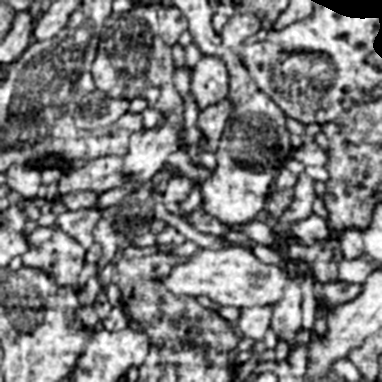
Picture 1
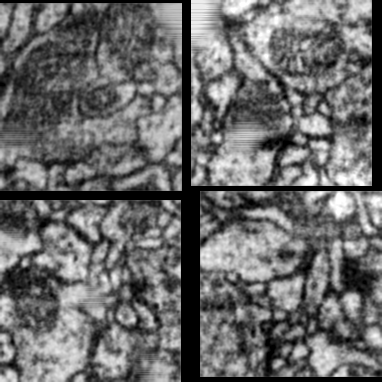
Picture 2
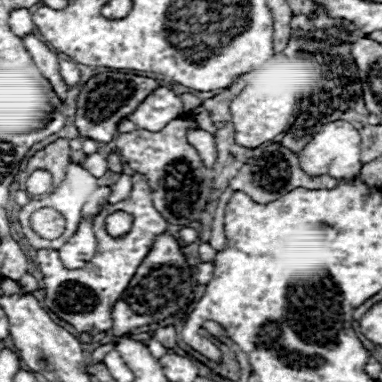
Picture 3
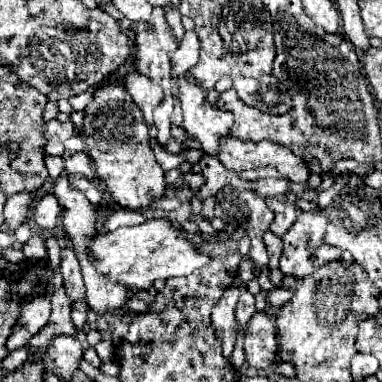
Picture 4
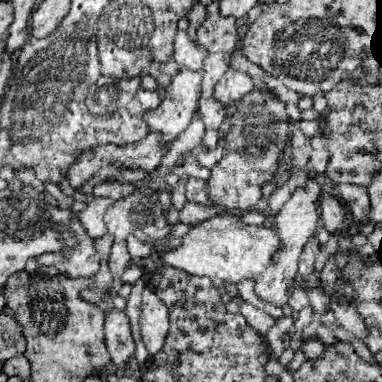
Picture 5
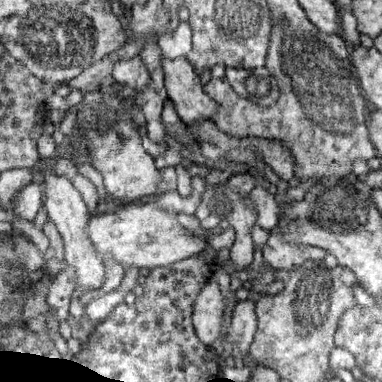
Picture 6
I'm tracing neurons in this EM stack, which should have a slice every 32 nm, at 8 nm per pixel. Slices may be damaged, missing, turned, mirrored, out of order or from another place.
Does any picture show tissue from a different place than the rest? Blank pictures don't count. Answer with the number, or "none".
3

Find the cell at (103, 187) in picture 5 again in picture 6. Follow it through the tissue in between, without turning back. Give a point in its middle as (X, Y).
(242, 185)

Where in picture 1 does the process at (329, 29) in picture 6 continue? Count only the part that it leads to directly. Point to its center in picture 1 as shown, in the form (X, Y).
(50, 23)

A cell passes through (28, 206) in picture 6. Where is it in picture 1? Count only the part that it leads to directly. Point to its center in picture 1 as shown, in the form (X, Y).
(313, 230)

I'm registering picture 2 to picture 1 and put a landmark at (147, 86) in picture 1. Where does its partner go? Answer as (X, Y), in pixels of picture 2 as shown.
(150, 73)

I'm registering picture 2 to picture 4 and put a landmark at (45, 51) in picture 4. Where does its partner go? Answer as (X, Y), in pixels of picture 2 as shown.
(325, 45)

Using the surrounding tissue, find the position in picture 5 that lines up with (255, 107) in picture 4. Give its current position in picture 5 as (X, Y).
(118, 108)

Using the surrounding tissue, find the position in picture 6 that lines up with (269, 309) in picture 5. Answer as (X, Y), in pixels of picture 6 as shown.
(92, 296)

